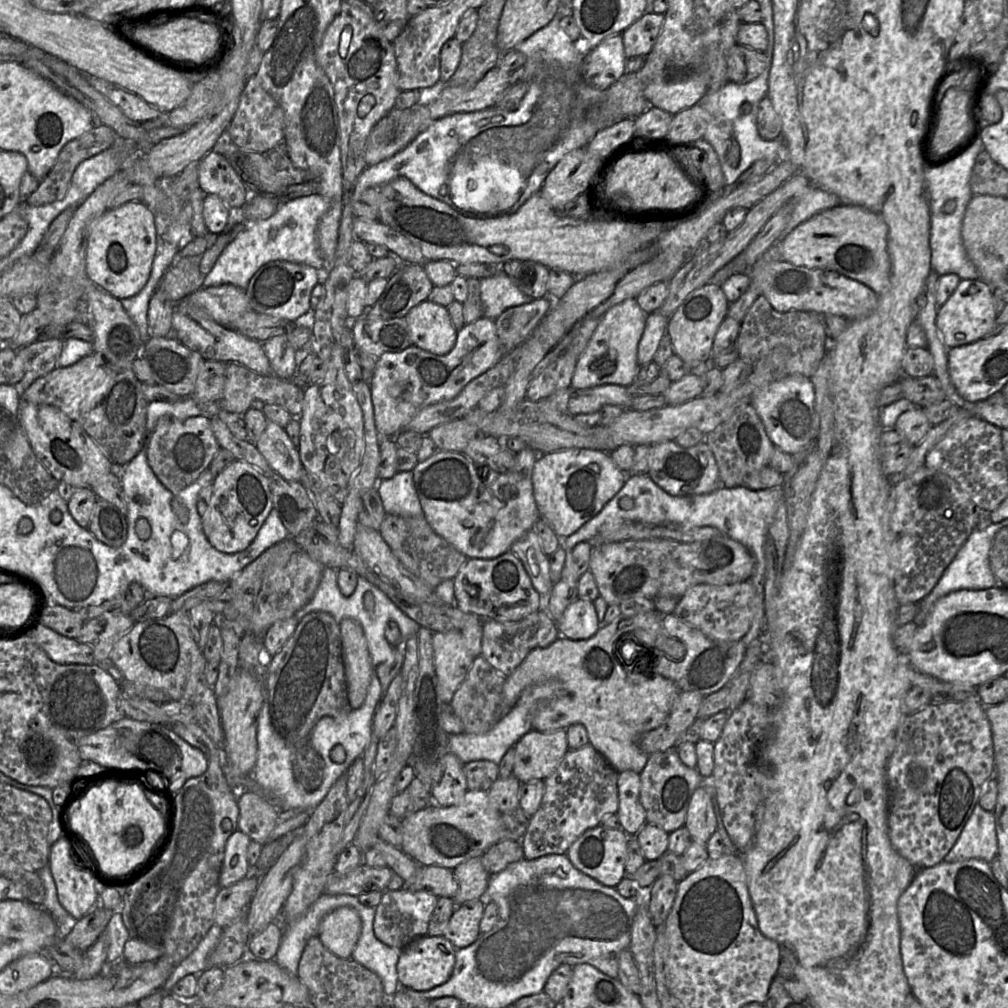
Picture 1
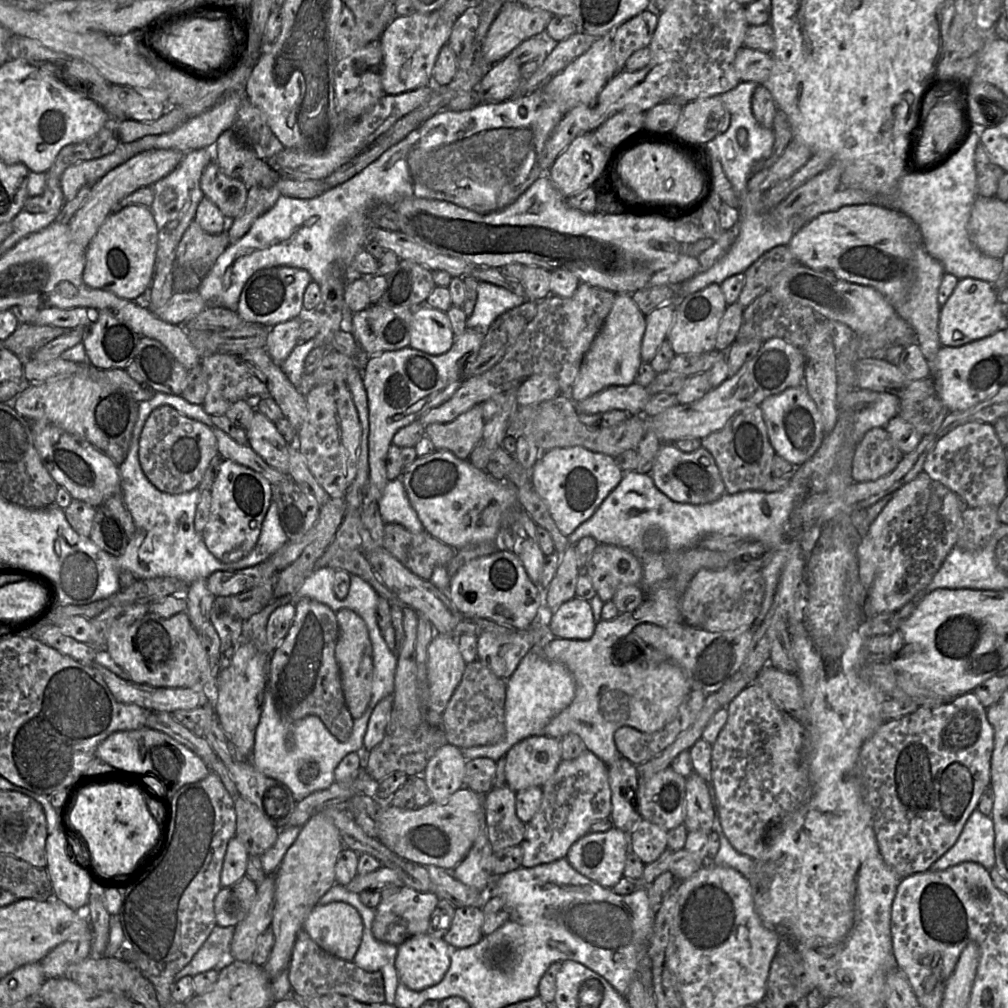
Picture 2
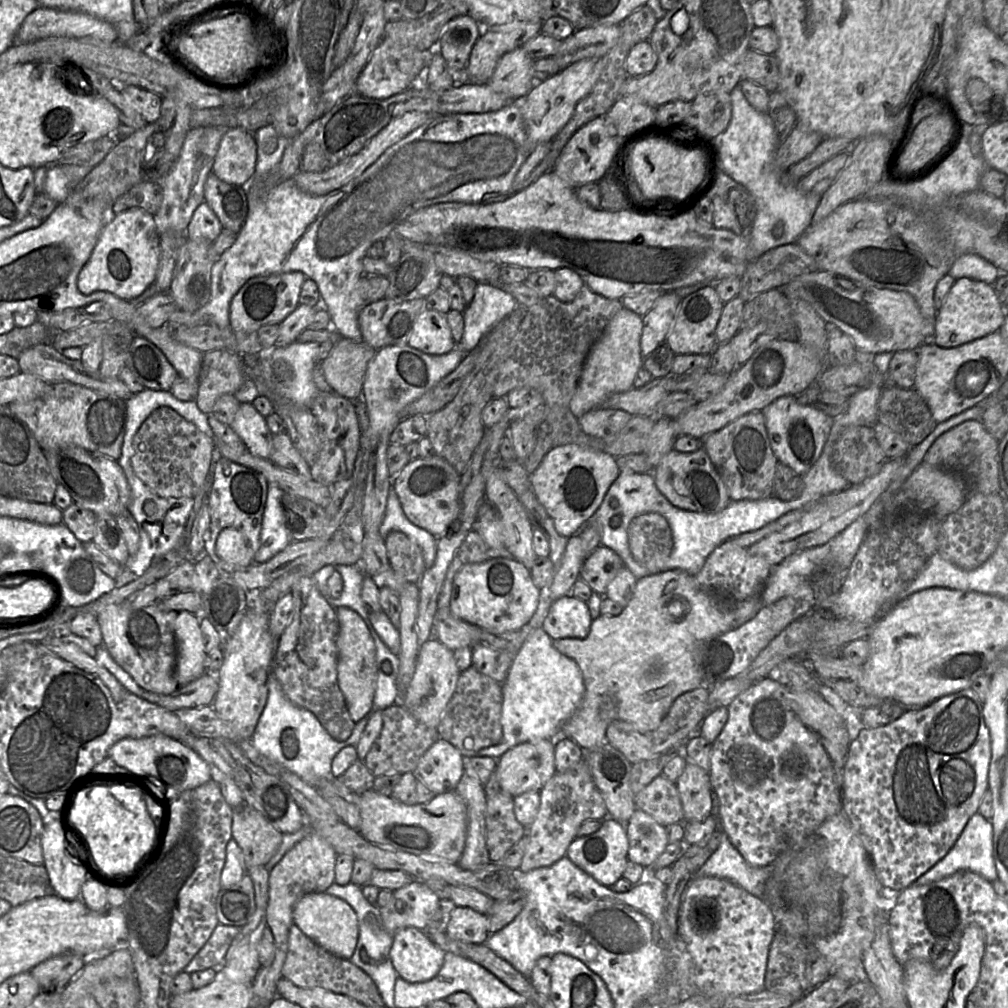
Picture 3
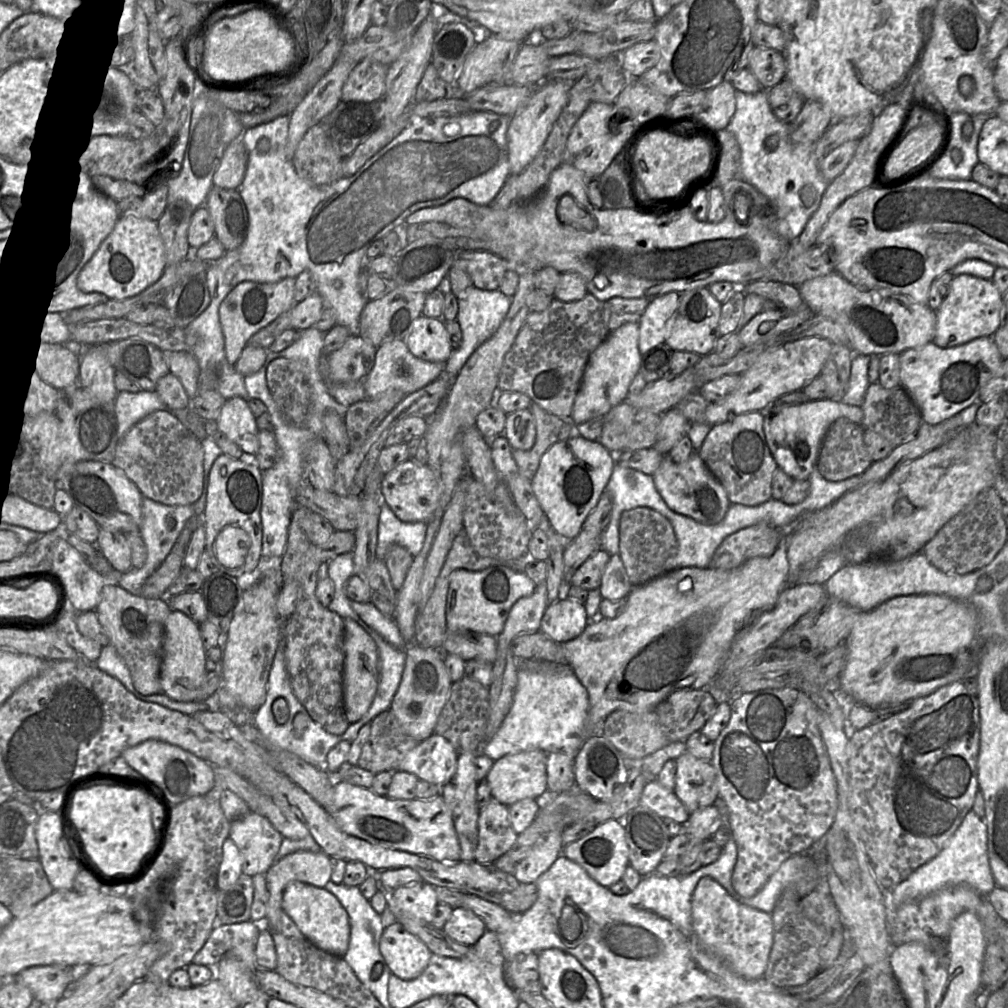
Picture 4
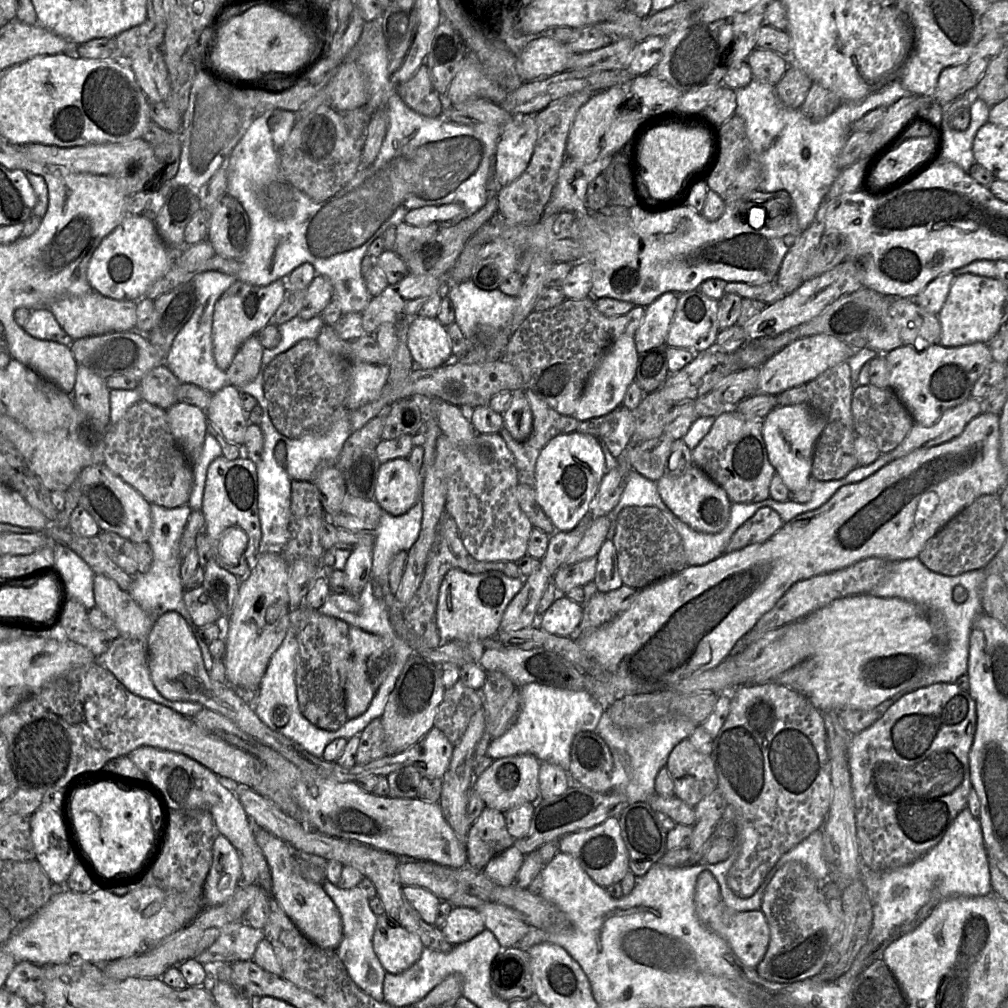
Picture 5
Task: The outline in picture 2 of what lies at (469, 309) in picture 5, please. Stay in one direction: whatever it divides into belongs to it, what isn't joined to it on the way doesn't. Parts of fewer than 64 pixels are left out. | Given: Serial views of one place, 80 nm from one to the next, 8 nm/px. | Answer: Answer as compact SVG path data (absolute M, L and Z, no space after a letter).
M480 281L474 310L466 319L466 328L478 329L484 334L490 325L506 311L520 306L526 300L505 288Z

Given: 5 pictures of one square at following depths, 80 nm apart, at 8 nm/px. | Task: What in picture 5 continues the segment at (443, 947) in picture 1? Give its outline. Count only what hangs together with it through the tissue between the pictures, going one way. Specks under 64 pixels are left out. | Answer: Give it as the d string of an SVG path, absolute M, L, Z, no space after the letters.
M386 913L377 916L372 939L373 950L386 972L399 974L418 961L423 951L420 938L390 919Z

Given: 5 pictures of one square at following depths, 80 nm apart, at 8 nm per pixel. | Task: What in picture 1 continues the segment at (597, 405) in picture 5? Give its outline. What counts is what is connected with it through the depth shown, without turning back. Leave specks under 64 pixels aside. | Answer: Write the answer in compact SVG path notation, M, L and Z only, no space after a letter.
M634 298L613 305L600 319L585 350L580 355L570 387L587 389L603 384L624 387L631 385L640 366L637 362L637 350L644 332L646 315Z

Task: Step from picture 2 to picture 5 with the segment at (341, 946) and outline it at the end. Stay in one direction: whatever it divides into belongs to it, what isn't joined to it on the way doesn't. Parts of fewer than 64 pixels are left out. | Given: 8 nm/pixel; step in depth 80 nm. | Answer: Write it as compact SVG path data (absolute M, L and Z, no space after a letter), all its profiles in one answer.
M251 820L251 830L260 847L272 877L271 897L275 897L296 927L313 943L336 950L343 937L342 921L337 907L322 884L306 879L298 869L297 852L291 846Z

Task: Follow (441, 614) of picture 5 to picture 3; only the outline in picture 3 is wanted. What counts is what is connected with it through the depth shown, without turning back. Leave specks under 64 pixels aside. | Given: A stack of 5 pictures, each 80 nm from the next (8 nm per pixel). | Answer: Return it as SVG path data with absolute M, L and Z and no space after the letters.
M497 557L486 560L482 563L466 564L457 572L457 574L454 577L452 592L450 596L450 612L457 618L464 620L469 624L475 625L484 631L493 634L501 634L508 631L517 631L521 627L526 625L532 618L535 610L537 609L539 597L540 590L533 583L530 571L525 565L523 565L521 562L514 558Z

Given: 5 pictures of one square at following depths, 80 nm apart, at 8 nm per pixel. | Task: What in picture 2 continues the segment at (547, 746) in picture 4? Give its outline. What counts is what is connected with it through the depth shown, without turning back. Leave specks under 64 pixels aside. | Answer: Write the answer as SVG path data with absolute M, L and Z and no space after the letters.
M539 648L531 649L506 680L505 738L496 744L461 749L463 756L466 760L486 757L497 762L521 740L543 734L546 725L571 704L575 692L574 678L565 665L543 657Z

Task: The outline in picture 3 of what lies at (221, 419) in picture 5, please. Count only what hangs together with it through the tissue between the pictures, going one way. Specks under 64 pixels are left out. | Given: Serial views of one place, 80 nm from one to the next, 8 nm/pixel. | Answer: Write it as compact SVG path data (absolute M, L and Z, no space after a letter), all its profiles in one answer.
M251 403L240 404L230 426L251 454L269 460L274 435L269 430L265 417Z

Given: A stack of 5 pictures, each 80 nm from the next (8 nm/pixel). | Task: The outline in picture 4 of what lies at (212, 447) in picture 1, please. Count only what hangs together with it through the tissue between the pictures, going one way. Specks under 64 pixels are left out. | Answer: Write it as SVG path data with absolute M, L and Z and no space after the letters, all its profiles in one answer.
M157 410L133 425L119 439L112 464L131 480L143 497L168 505L192 505L201 495L204 475L204 450L201 440L192 434L170 410Z

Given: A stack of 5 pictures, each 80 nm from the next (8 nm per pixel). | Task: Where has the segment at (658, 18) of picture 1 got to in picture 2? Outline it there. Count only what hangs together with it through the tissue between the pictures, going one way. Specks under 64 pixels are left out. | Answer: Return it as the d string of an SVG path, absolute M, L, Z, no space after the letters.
M646 9L614 30L611 37L616 72L625 69L626 61L635 51L650 45L658 18Z

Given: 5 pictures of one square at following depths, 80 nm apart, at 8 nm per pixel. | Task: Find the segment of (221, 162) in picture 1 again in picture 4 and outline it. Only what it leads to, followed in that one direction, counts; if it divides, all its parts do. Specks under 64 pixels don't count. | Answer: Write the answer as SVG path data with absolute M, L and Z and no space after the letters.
M212 186L205 206L214 223L215 238L226 251L238 248L248 233L248 211L238 189Z

